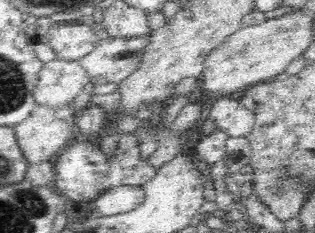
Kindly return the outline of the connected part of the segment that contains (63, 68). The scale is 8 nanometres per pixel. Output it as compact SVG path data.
M56 58L43 65L35 90L35 101L43 105L60 105L74 100L90 82L79 60Z

